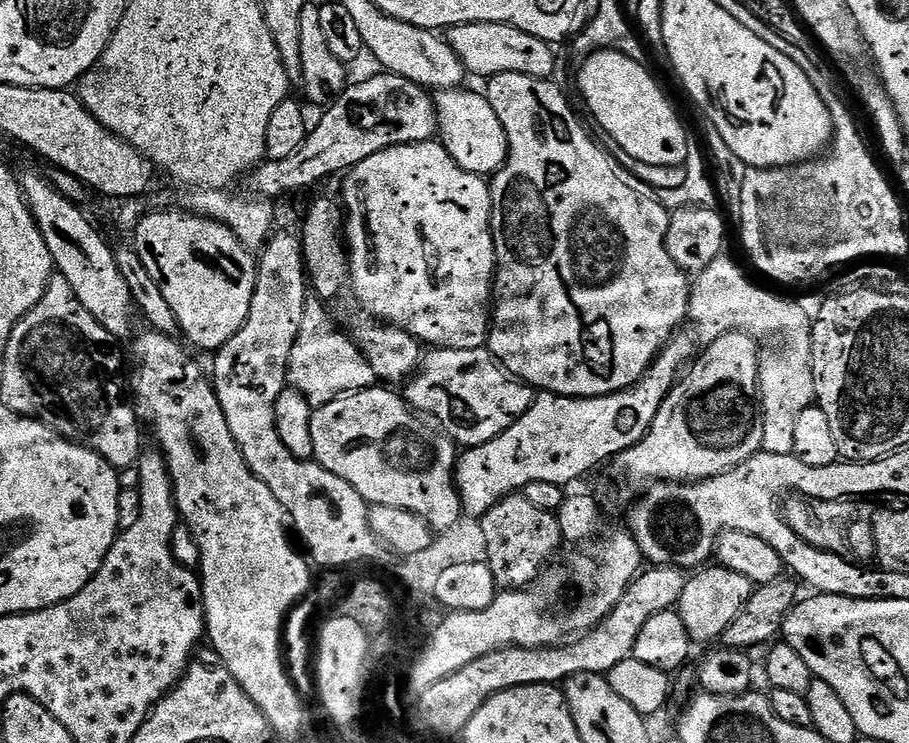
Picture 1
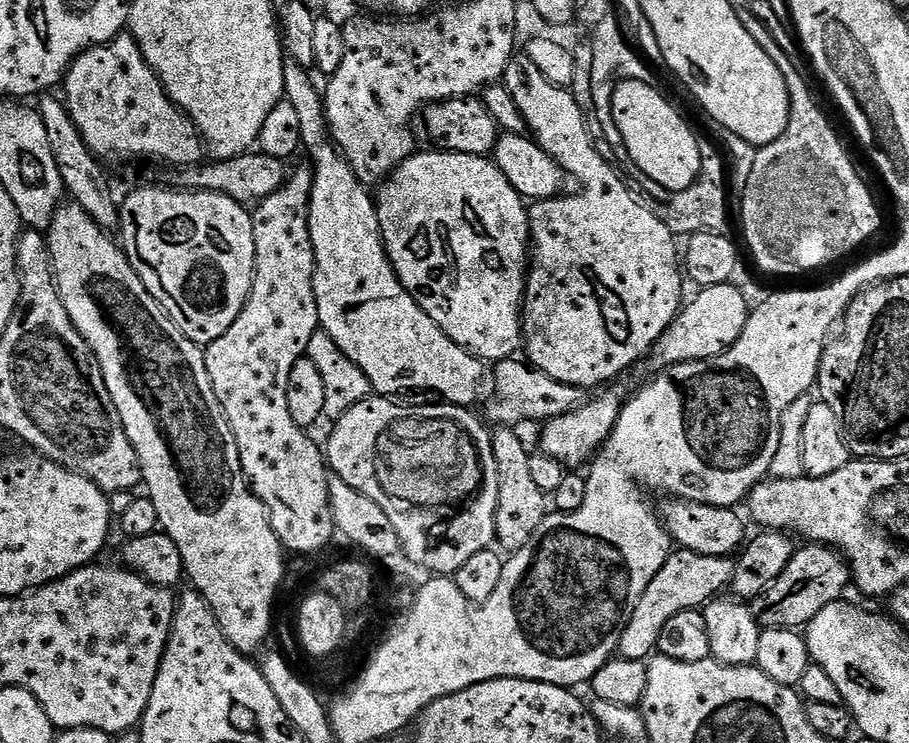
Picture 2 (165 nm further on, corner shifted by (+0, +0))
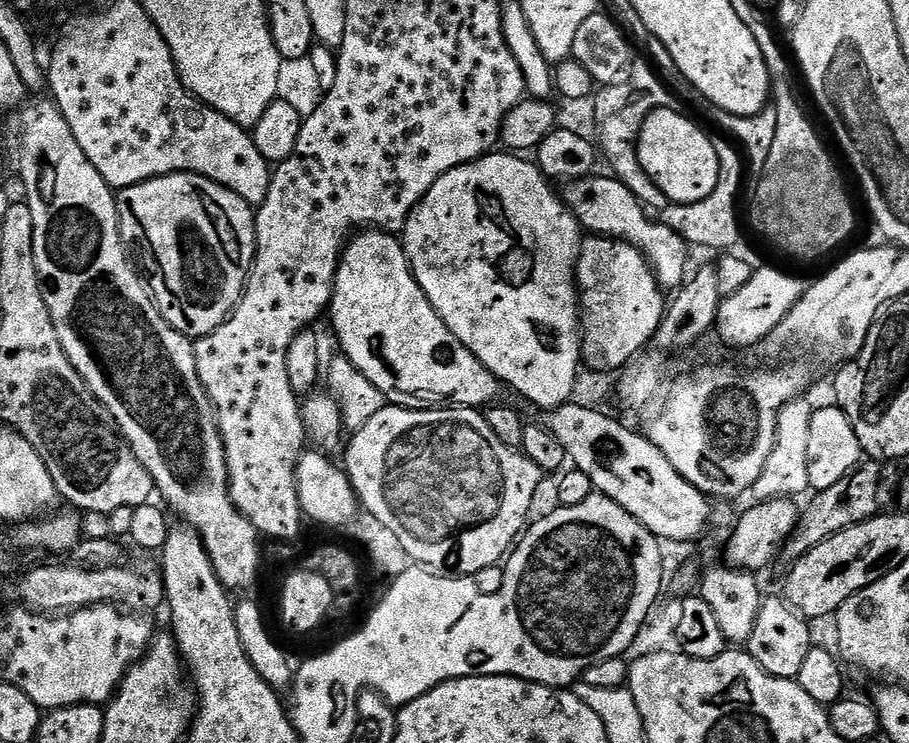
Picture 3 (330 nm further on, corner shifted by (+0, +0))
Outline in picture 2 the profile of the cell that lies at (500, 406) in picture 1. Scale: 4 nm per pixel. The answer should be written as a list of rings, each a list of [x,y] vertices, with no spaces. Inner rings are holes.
[[[509,358],[495,365],[496,380],[500,383],[500,400],[488,408],[487,419],[496,426],[520,426],[523,420],[540,420],[547,422],[568,414],[585,403],[585,389],[575,388],[569,384],[550,378],[545,372],[537,372],[523,359]]]

